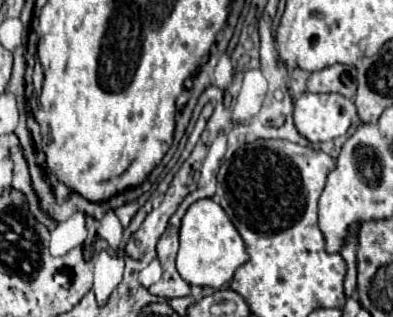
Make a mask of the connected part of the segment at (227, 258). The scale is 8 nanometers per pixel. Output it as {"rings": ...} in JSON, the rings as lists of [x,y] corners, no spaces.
{"rings":[[[211,198],[197,200],[195,204],[189,206],[189,210],[181,220],[179,240],[181,246],[177,254],[177,272],[187,284],[193,286],[209,286],[219,290],[233,278],[235,270],[249,258],[245,252],[245,244],[235,226],[231,224],[229,216]]]}

